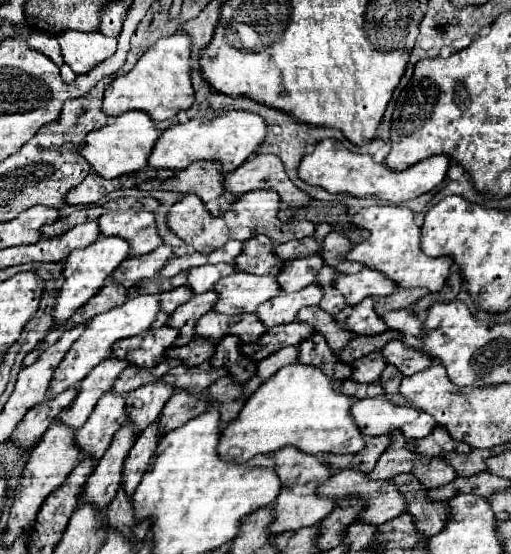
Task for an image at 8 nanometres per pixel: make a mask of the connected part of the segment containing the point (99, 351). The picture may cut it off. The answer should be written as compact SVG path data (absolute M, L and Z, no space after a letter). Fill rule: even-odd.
M147 294L147 296L135 296L129 298L125 304L121 304L119 308L113 308L109 312L97 314L89 326L85 328L85 332L73 342L73 346L69 348L67 356L63 358L61 366L57 366L55 376L53 376L53 386L49 388L49 394L59 394L67 388L77 386L77 382L81 382L101 360L109 358L113 354L113 344L121 338L129 338L135 334L143 334L151 328L151 324L155 322L155 316L159 314L159 296L157 294Z

